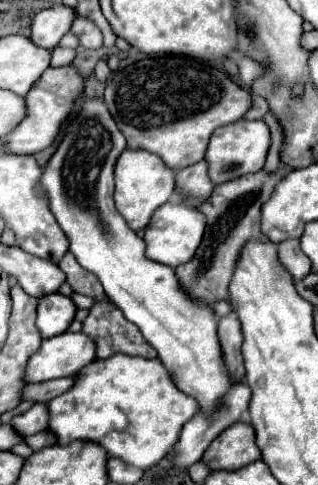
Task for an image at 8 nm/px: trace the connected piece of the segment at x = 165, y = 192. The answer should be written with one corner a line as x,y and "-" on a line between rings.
125,150
115,164
115,194
113,194
115,206
119,214
125,218
127,226
135,232
143,230
151,214
171,198
173,186
175,186
175,172
165,168
163,160
149,152

